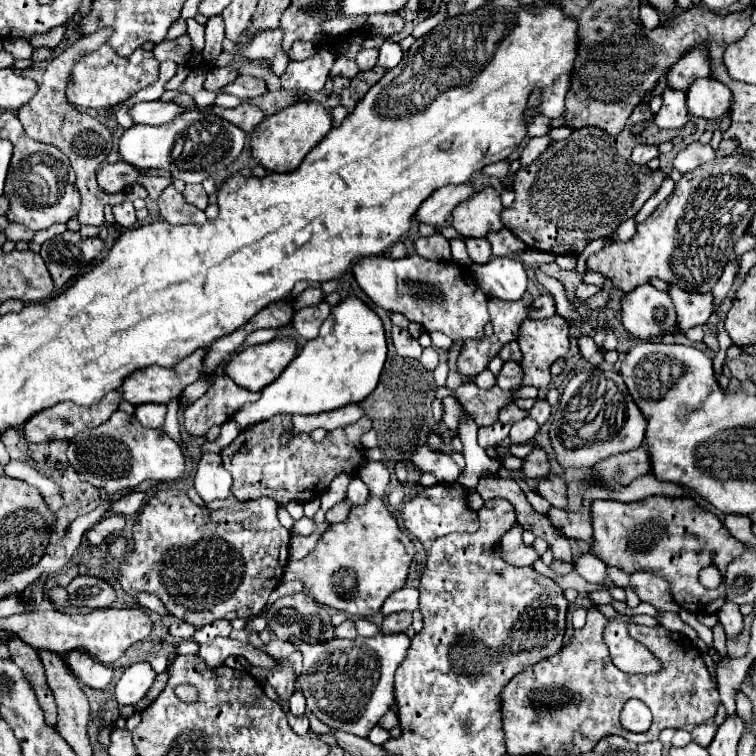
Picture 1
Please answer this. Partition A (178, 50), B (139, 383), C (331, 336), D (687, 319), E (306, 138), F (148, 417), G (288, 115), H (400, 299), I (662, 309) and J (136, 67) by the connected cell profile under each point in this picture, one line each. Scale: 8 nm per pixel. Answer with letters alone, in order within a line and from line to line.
A
B
C
D
E G
F
H
I
J

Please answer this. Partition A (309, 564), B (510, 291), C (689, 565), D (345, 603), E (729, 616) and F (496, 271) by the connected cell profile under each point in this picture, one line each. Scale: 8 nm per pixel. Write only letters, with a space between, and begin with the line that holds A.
A D
B F
C
E

